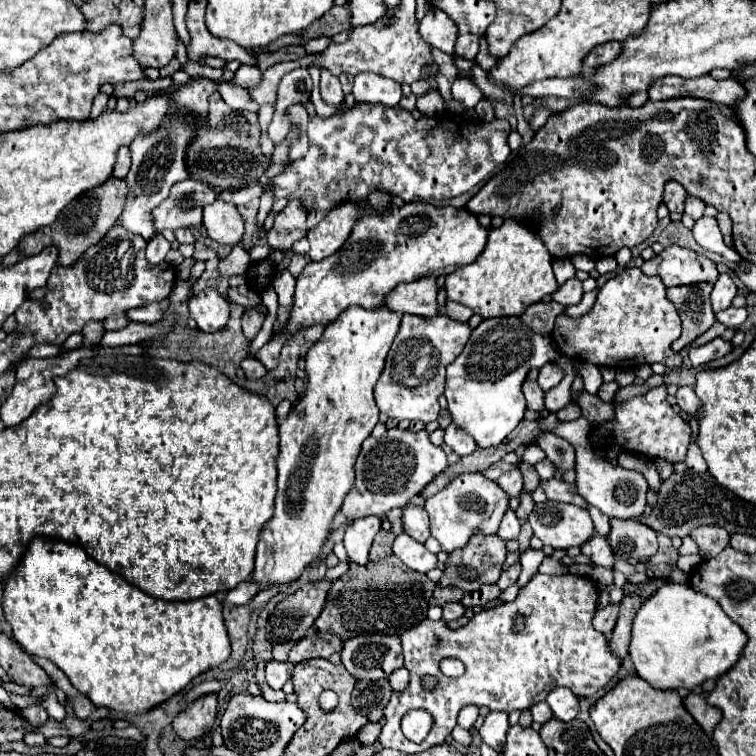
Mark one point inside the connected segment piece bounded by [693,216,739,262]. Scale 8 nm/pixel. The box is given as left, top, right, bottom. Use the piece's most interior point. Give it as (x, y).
(706, 232)

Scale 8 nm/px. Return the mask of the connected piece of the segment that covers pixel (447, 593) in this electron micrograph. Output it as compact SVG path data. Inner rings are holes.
M437 586L437 590L433 592L429 604L431 606L445 606L447 602L461 602L463 596L465 594L461 590L457 590L457 588L441 588L441 586Z

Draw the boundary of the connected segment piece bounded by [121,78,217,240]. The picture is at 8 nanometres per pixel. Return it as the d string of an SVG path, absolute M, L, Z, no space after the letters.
M197 78L195 82L185 84L181 90L173 92L169 100L175 104L177 116L169 116L157 132L149 132L149 136L137 136L131 142L131 156L133 164L127 174L127 186L129 186L129 196L127 196L127 206L121 214L121 226L127 228L129 232L141 234L145 240L149 240L155 230L153 230L153 218L151 210L159 206L167 196L169 188L175 182L181 182L189 178L187 164L185 164L185 148L193 142L195 134L195 124L197 122L207 122L207 98L217 90L217 84L209 78Z

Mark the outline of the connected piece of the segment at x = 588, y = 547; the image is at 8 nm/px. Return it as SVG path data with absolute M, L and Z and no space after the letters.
M595 534L593 538L587 540L587 544L581 546L581 554L593 560L593 564L603 566L603 568L613 568L613 552L605 536Z

